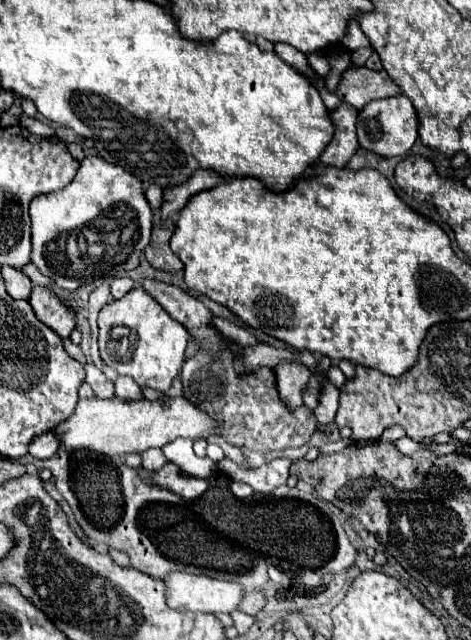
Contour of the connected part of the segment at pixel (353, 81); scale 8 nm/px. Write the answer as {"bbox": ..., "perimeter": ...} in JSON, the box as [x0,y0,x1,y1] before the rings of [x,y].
{"bbox":[336,66,400,110],"perimeter":[[[366,66],[346,68],[340,84],[336,86],[336,96],[358,110],[362,110],[370,100],[380,100],[396,94],[400,94],[400,88],[384,70],[374,72]]]}

